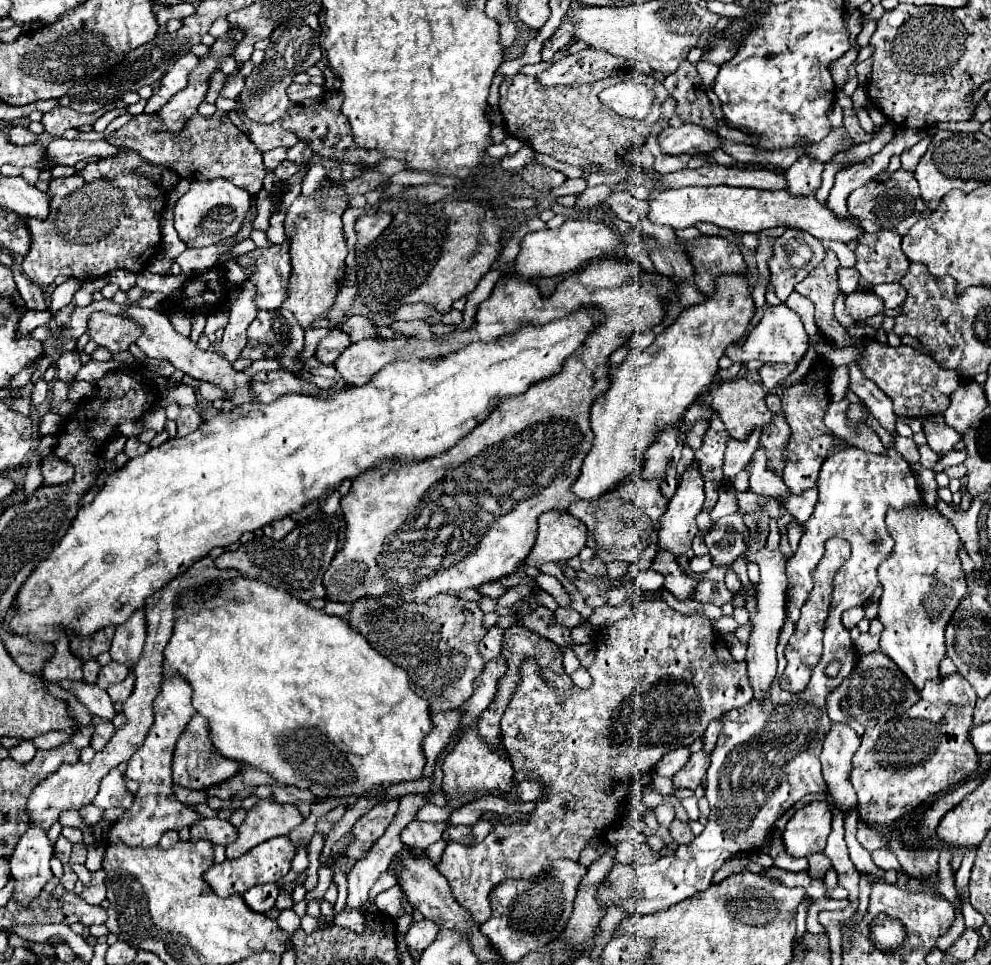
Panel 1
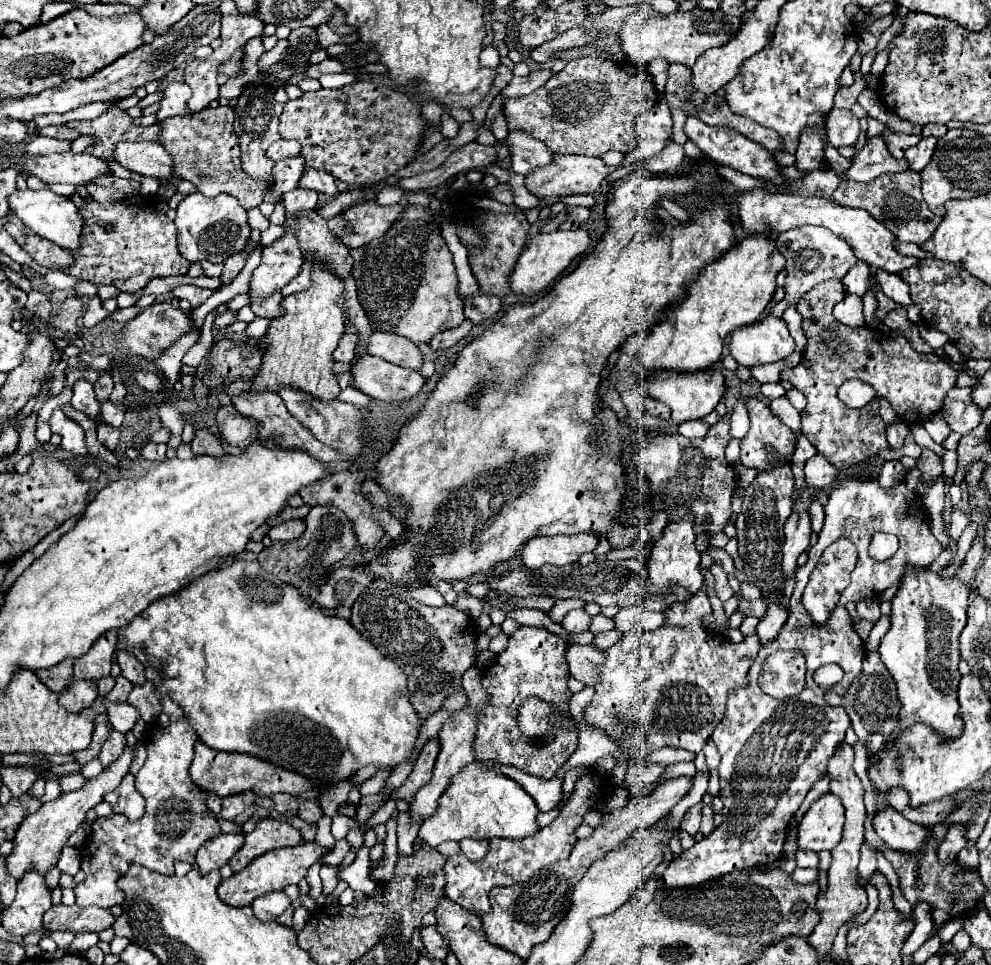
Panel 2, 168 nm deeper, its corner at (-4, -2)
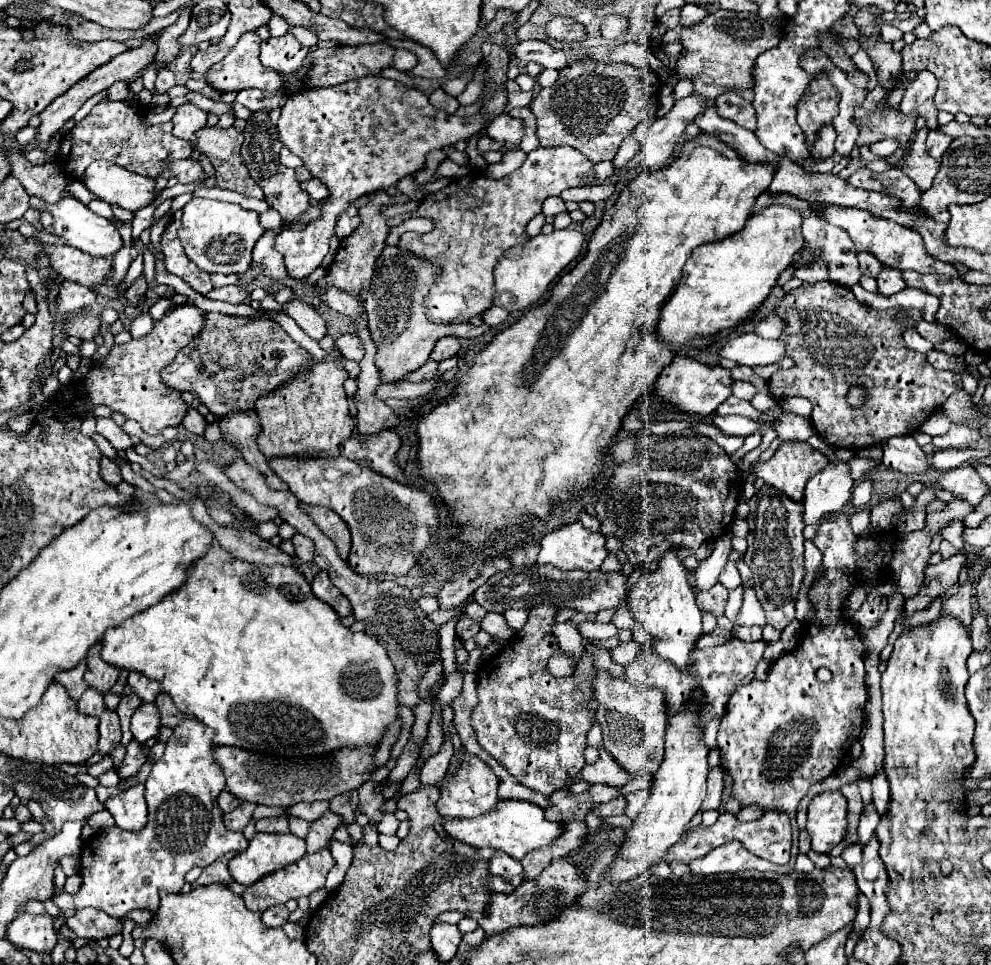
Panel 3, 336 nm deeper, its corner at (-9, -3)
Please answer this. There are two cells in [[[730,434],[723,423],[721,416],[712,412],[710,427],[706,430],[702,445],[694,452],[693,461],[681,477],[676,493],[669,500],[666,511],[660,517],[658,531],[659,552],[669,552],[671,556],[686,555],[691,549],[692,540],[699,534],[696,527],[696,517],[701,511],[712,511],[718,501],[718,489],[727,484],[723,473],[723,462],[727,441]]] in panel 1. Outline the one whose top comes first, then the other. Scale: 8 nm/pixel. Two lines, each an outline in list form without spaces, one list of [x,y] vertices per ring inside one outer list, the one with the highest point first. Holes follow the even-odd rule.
[[[712,412],[710,427],[706,430],[702,445],[694,452],[691,464],[698,465],[703,479],[705,500],[703,511],[712,511],[718,501],[718,489],[727,484],[723,462],[730,434],[721,416]]]
[[[691,464],[681,477],[676,493],[669,500],[666,511],[660,517],[658,531],[658,550],[659,552],[669,552],[671,556],[686,555],[686,551],[691,549],[692,540],[699,534],[696,527],[696,517],[703,511],[705,500],[703,479],[698,471],[698,465]]]

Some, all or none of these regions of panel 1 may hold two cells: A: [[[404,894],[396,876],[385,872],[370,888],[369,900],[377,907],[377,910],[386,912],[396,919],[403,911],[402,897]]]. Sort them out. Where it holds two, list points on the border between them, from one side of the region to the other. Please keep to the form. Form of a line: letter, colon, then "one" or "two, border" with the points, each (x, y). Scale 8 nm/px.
A: two, border (397, 883), (382, 890), (373, 902)

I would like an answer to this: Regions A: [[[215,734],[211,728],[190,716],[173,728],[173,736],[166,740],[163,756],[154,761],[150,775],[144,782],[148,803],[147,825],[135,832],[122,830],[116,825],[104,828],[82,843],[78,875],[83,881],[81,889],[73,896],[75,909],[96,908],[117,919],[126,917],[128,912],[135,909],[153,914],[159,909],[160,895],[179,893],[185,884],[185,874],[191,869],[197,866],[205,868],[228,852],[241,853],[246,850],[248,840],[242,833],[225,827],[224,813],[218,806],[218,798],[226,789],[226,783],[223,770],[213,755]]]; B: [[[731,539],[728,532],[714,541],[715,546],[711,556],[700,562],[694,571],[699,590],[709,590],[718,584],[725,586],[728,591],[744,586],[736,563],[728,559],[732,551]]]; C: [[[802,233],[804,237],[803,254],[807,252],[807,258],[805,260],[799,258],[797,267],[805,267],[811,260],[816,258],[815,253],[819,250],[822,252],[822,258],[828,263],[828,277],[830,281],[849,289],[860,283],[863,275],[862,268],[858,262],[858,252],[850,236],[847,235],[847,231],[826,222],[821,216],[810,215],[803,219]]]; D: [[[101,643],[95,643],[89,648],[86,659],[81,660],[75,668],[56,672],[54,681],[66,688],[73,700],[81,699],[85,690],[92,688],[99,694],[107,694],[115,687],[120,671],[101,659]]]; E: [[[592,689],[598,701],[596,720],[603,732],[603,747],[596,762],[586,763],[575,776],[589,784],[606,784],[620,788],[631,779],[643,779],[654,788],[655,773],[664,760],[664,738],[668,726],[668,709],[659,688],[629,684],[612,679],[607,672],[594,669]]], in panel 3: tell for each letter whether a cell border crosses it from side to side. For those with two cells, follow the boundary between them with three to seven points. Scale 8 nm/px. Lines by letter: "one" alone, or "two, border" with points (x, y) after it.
A: one
B: two, border (729, 560), (718, 576), (717, 581), (719, 583)
C: one
D: two, border (86, 659), (83, 678), (89, 687)
E: two, border (603, 746), (617, 762), (632, 778)

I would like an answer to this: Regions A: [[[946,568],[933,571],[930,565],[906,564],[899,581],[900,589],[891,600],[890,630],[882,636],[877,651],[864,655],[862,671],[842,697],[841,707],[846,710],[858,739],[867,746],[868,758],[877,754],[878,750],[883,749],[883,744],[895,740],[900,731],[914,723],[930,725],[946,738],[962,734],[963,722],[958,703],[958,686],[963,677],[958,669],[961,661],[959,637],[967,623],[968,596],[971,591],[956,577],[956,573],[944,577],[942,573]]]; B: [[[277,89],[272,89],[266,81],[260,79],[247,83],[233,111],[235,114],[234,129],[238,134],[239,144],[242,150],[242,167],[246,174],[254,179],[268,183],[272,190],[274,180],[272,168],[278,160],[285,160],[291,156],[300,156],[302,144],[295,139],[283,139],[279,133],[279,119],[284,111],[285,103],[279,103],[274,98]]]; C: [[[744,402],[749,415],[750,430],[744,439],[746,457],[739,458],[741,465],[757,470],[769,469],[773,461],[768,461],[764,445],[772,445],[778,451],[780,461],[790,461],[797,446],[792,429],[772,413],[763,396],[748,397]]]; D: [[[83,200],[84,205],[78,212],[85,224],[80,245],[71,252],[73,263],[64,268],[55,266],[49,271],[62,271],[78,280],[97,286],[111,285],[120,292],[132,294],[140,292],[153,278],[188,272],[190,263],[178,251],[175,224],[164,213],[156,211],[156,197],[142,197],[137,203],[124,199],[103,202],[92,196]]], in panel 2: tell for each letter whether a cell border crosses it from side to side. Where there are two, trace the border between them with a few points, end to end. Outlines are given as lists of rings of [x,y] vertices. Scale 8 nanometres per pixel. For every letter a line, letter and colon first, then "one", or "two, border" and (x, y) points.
A: two, border (877, 651), (894, 681), (897, 699), (900, 703), (897, 725), (886, 738), (887, 741)
B: two, border (281, 138), (275, 140), (265, 151), (274, 162)
C: one
D: one

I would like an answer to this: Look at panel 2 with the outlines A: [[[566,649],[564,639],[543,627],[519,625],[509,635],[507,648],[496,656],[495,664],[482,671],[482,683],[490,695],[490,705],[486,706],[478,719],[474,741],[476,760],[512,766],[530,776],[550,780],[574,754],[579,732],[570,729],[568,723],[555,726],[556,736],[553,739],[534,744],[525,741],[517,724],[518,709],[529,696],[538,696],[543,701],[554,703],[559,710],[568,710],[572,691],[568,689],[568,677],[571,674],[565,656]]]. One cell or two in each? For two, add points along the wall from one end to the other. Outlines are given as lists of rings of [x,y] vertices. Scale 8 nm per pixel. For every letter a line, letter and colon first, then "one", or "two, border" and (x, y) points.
A: one

